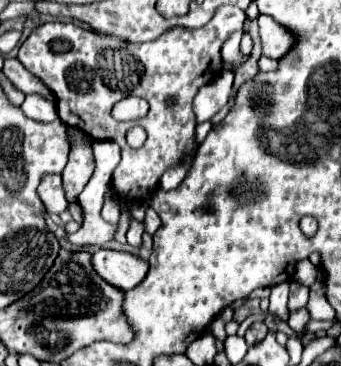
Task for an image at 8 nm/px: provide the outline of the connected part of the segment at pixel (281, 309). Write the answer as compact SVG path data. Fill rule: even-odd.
M276 284L276 288L272 288L272 292L270 292L268 312L280 316L282 322L286 322L288 314L290 314L288 306L286 306L286 300L288 300L288 284Z

